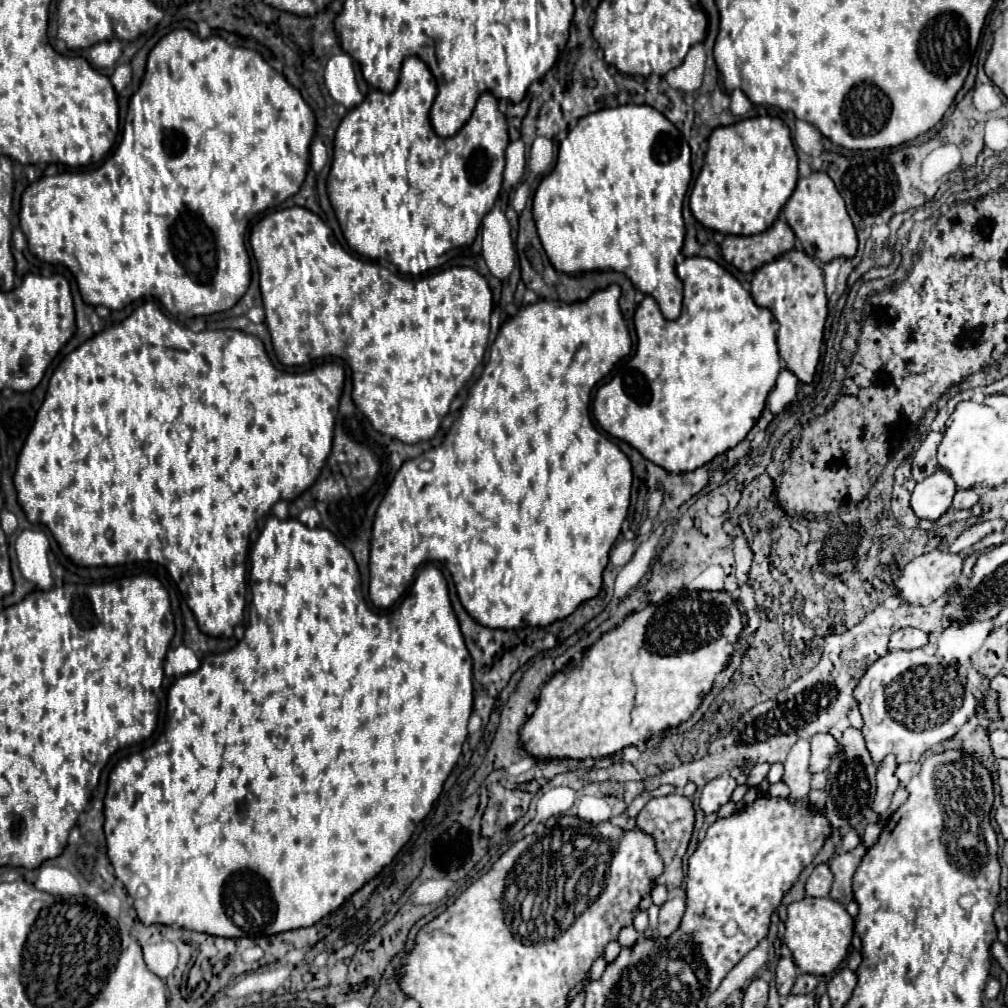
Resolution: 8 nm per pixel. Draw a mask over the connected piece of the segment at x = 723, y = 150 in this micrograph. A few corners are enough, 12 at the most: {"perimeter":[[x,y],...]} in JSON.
{"perimeter":[[780,117],[716,127],[690,195],[720,233],[768,229],[798,181]]}

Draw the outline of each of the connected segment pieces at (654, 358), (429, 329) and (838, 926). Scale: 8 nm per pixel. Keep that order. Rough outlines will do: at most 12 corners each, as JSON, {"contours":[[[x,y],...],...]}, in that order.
{"contours":[[[706,257],[594,417],[670,473],[758,421],[778,323]],[[306,207],[250,231],[282,365],[334,355],[376,431],[428,441],[492,291],[352,257]],[[810,895],[788,905],[782,941],[802,973],[828,975],[854,921]]]}

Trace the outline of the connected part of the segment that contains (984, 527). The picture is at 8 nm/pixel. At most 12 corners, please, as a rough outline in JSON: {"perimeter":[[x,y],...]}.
{"perimeter":[[996,519],[974,523],[956,541],[948,553],[964,553],[992,531],[1000,530],[1006,521]]}

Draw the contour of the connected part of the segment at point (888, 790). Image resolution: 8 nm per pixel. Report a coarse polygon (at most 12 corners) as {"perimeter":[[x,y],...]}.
{"perimeter":[[884,759],[878,769],[876,799],[872,811],[888,811],[892,795],[898,787],[896,763]]}

